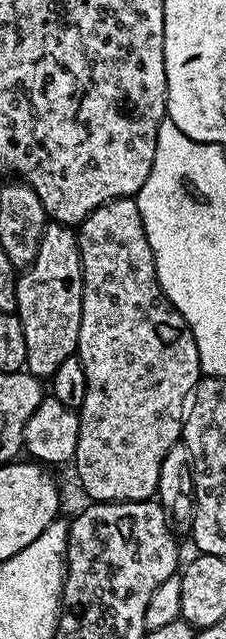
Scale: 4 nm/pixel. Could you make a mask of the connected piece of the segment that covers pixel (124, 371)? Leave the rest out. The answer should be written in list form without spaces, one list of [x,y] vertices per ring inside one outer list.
[[[134,197],[115,198],[111,202],[101,204],[96,210],[89,215],[83,222],[78,223],[77,233],[79,236],[79,255],[83,261],[83,303],[81,304],[81,328],[79,329],[79,349],[77,357],[81,360],[81,364],[85,368],[85,380],[87,381],[87,391],[85,392],[85,404],[77,412],[79,415],[79,435],[77,436],[77,452],[73,459],[73,467],[75,466],[75,474],[79,477],[79,482],[83,485],[83,490],[88,494],[92,503],[96,502],[146,502],[156,497],[159,489],[159,473],[161,472],[161,460],[165,460],[165,452],[169,452],[169,448],[173,448],[179,441],[183,432],[183,420],[185,417],[185,407],[188,405],[189,399],[194,391],[195,385],[199,383],[201,371],[199,368],[199,346],[193,340],[191,329],[185,324],[183,317],[175,311],[175,307],[171,305],[163,296],[163,289],[157,280],[157,272],[155,271],[155,257],[149,248],[149,240],[145,236],[145,228],[141,220],[141,212],[139,211],[138,201]]]

